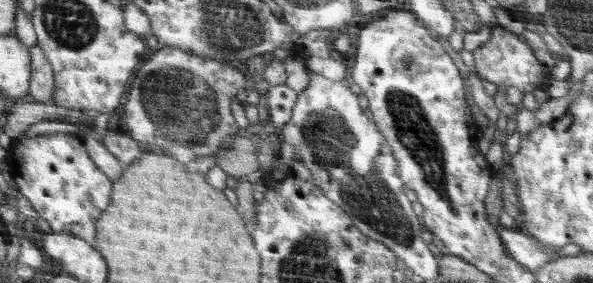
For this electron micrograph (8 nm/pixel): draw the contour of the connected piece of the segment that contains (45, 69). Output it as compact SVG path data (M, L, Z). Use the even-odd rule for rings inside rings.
M39 43L31 49L34 72L30 94L37 102L52 104L56 96L56 84L58 84L55 68Z

